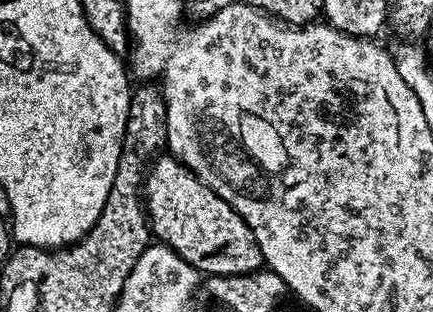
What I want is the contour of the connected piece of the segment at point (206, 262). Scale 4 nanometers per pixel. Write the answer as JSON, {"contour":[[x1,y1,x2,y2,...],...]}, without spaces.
{"contour":[[171,156,157,157,147,167,142,182,142,202,150,230,161,243,182,256,204,276,253,274,261,269,264,257,246,220,222,196,218,196,193,170]]}

